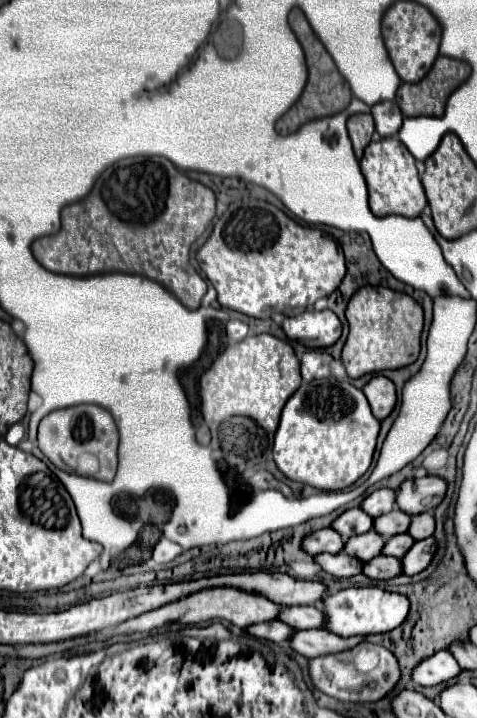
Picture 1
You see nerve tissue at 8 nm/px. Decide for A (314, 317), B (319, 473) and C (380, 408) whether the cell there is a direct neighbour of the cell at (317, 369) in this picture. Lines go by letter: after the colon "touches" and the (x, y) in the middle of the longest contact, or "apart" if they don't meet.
A: touches (316, 349)
B: touches (312, 379)
C: apart

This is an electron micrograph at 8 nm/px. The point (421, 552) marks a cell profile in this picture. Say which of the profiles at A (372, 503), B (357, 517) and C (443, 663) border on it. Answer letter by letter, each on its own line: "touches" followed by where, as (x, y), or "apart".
A: apart
B: apart
C: apart

